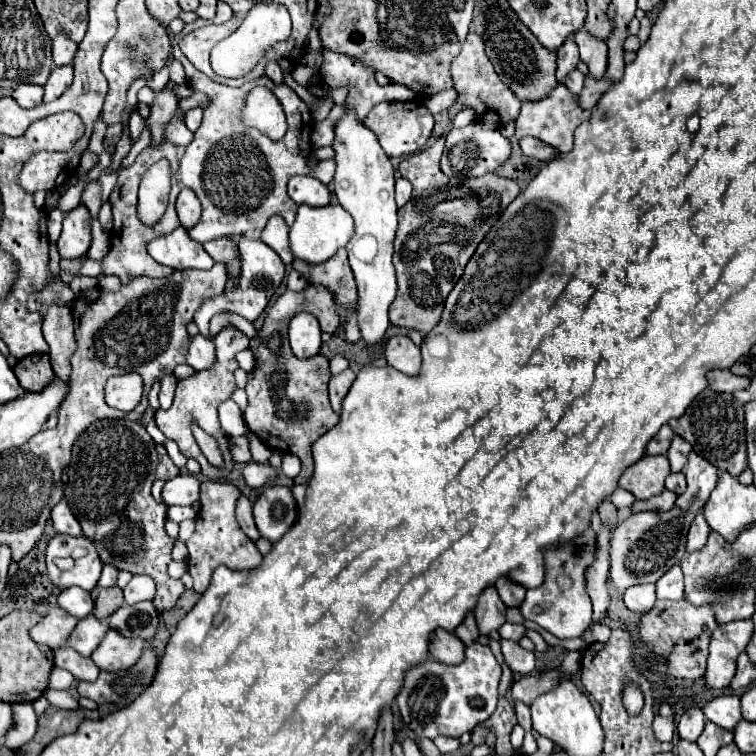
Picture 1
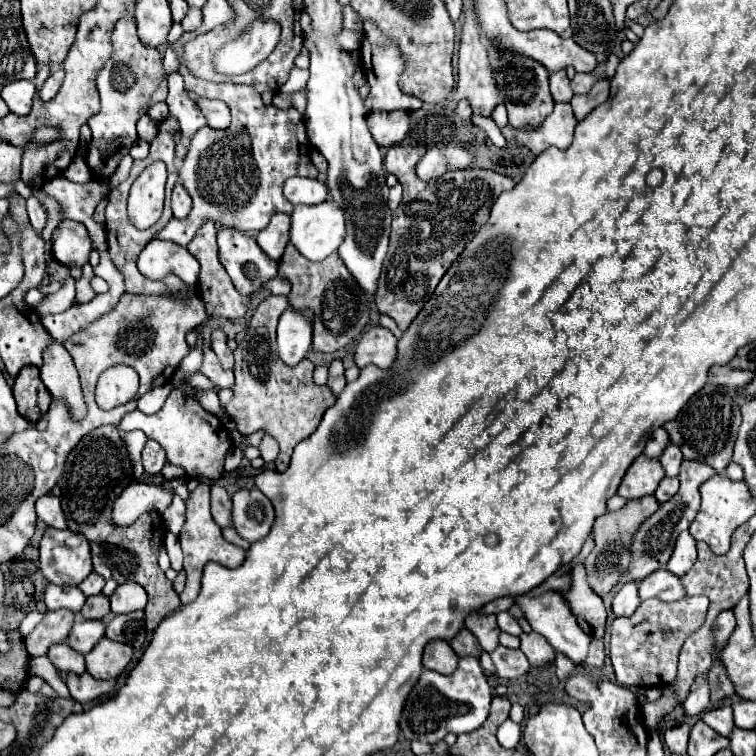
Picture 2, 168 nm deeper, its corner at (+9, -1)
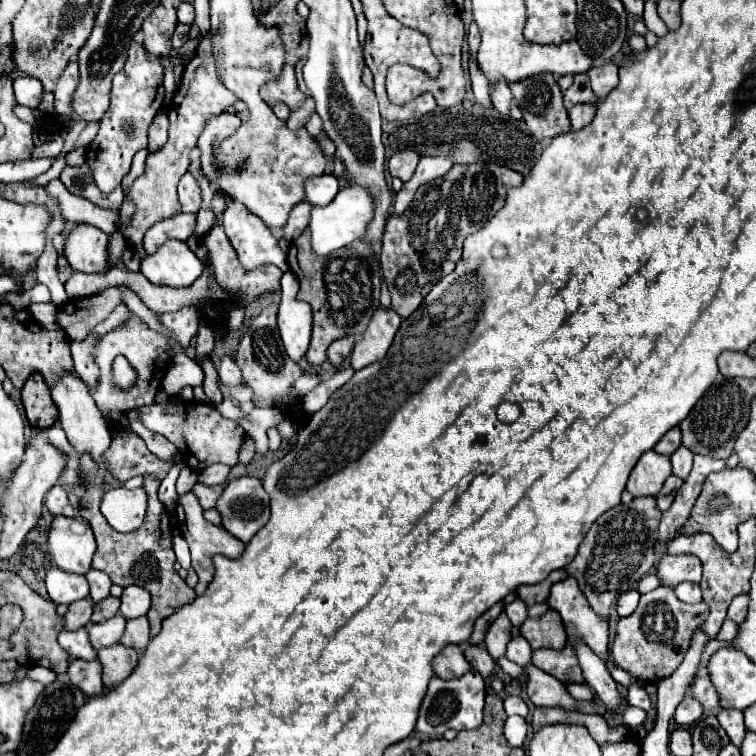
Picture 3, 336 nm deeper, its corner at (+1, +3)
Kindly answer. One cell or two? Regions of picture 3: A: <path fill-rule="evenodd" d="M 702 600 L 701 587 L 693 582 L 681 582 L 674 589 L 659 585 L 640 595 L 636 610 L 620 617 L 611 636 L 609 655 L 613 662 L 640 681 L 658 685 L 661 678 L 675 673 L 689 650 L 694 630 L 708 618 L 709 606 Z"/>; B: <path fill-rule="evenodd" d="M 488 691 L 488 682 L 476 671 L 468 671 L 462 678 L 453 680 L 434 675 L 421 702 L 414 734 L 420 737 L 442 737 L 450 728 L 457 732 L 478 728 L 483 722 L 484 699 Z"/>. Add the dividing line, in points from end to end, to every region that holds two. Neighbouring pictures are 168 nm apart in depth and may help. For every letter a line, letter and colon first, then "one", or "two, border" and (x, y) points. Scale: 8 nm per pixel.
A: two, border (673, 589), (675, 595), (682, 601), (687, 603), (701, 601)
B: one

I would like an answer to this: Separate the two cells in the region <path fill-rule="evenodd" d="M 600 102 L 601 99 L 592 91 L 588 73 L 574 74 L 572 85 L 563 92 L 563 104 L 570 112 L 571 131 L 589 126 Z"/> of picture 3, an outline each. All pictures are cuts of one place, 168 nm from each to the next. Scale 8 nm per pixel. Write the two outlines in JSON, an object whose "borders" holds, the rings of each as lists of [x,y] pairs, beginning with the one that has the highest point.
{"borders":[[[[588,73],[574,74],[572,85],[563,92],[563,104],[569,112],[577,104],[599,105],[600,102],[592,91]]],[[[577,104],[570,111],[571,131],[583,130],[594,119],[597,105]]]]}

